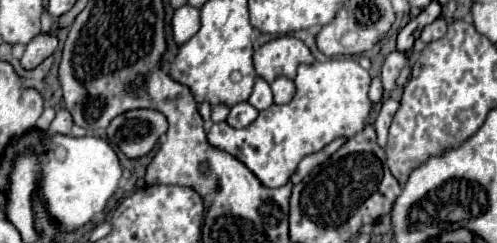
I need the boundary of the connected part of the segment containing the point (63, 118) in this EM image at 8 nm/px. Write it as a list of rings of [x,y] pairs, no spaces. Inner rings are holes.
[[[60,110],[46,132],[48,135],[69,135],[71,134],[72,126],[74,126],[74,122],[72,122],[70,112],[68,112],[68,110]]]

